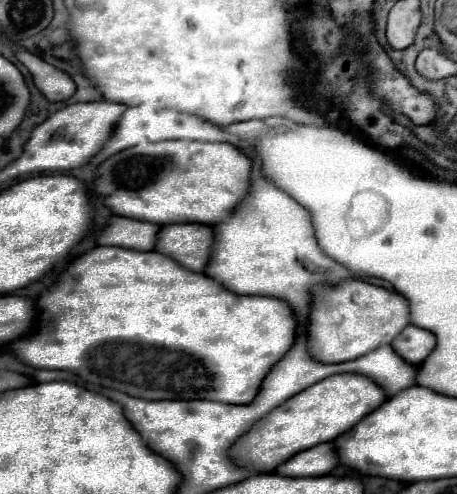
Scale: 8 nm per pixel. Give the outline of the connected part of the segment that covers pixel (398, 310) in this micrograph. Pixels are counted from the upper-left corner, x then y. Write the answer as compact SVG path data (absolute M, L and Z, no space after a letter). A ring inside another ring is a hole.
M346 279L336 287L312 287L312 311L308 327L310 355L322 363L342 363L358 359L380 345L390 345L410 323L408 299L398 291L388 291L360 279Z

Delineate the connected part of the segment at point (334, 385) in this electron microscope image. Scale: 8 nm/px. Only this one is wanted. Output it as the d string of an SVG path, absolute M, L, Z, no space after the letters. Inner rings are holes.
M360 373L332 375L304 389L302 393L294 395L286 403L282 403L280 407L276 407L276 411L260 419L246 435L242 435L240 437L242 459L240 459L240 439L232 447L230 455L238 465L246 469L254 469L262 473L274 471L292 455L326 441L334 441L344 431L350 431L360 419L364 419L364 415L370 415L372 411L376 411L376 407L380 407L384 399L388 399L388 393L366 375L360 375Z

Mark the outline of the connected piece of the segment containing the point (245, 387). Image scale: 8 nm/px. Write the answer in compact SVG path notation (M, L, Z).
M94 247L92 251L80 255L76 261L72 261L72 265L68 269L62 271L60 281L54 287L50 287L44 295L40 295L38 309L40 309L38 327L30 335L12 343L12 353L20 361L24 361L26 365L38 367L38 369L72 371L90 383L118 389L118 391L124 391L132 397L150 399L150 401L206 399L206 401L218 401L218 403L230 403L230 405L248 405L258 395L260 385L264 381L264 375L268 375L268 371L286 355L286 351L294 347L296 327L298 327L298 319L294 315L294 309L290 309L288 303L284 303L282 299L268 299L266 295L236 295L236 293L224 289L224 285L216 283L214 279L208 279L208 275L180 267L174 259L168 259L168 255L160 255L158 251L148 251L148 253L132 251L132 249L124 249L124 247Z

